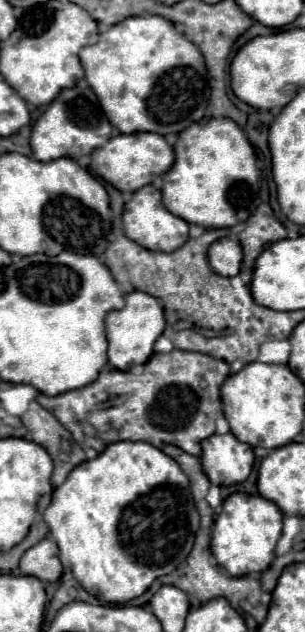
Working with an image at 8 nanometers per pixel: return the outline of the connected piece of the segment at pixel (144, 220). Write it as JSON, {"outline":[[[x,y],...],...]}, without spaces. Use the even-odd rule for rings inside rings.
{"outline":[[[144,185],[132,195],[132,199],[124,205],[122,225],[124,225],[124,233],[128,239],[136,241],[138,245],[150,251],[176,251],[188,241],[188,223],[172,215],[162,205],[162,195],[154,185]]]}

